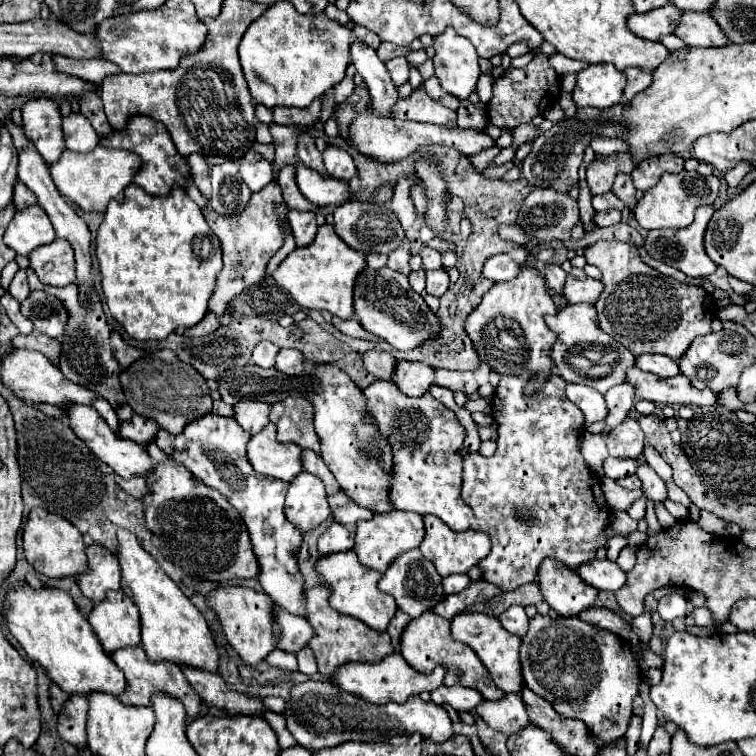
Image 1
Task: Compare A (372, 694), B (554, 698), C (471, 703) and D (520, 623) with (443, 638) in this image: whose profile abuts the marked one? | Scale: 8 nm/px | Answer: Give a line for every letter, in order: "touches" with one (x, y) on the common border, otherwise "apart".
A: touches (409, 663)
B: apart
C: touches (468, 687)
D: apart

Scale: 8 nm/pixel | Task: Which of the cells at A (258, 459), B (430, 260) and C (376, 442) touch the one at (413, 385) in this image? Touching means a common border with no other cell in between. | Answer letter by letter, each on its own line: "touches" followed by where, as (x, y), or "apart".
A: apart
B: apart
C: apart

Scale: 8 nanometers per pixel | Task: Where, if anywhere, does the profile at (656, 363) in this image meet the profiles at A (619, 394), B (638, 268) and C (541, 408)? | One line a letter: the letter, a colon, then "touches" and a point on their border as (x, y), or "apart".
A: apart
B: touches (658, 353)
C: apart

